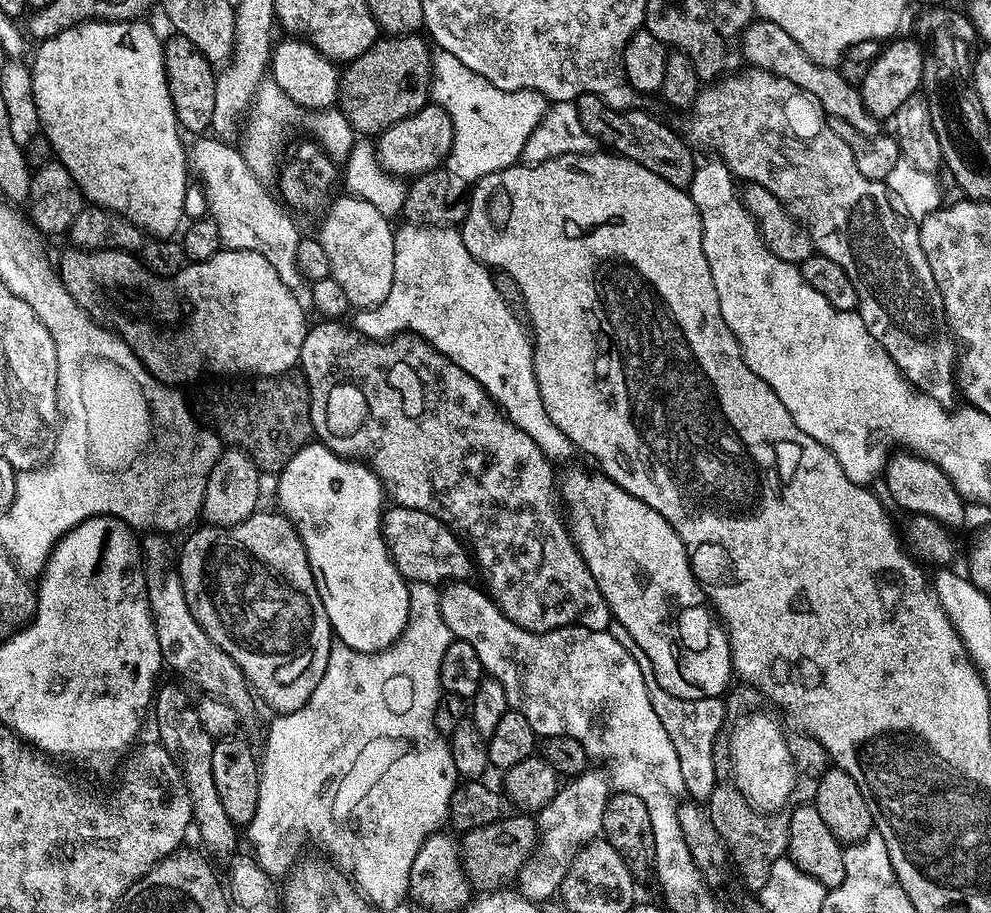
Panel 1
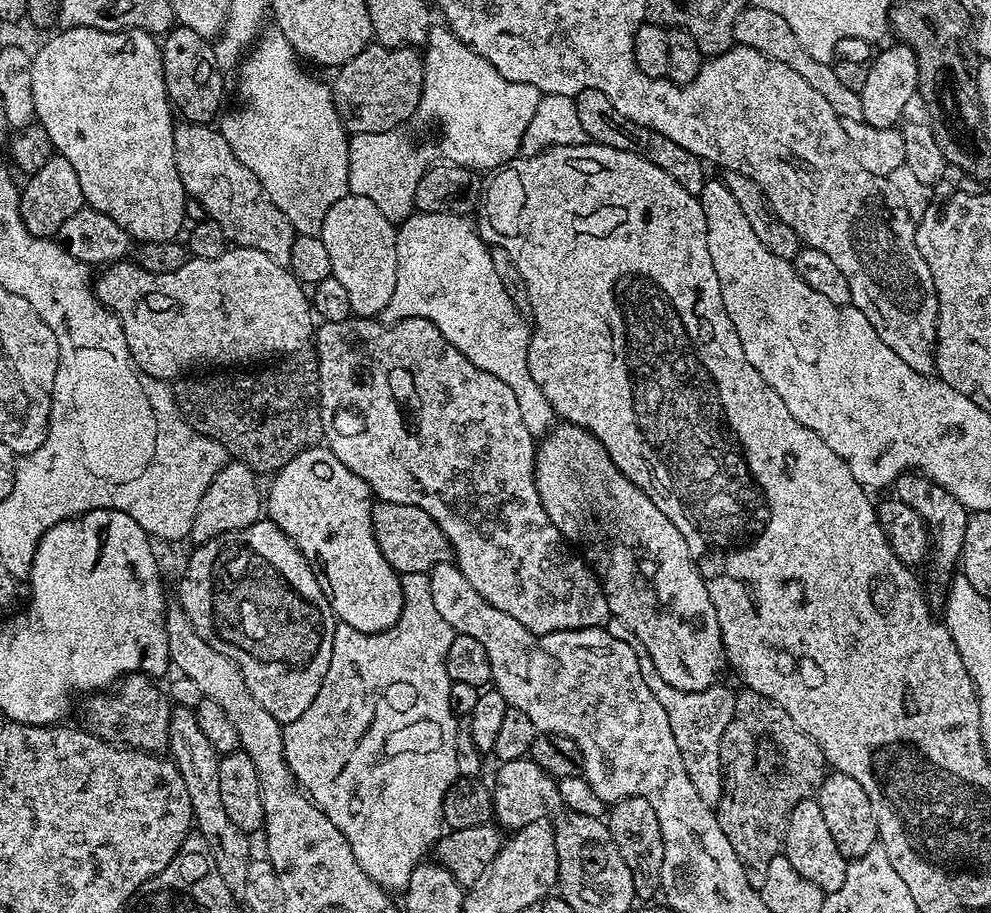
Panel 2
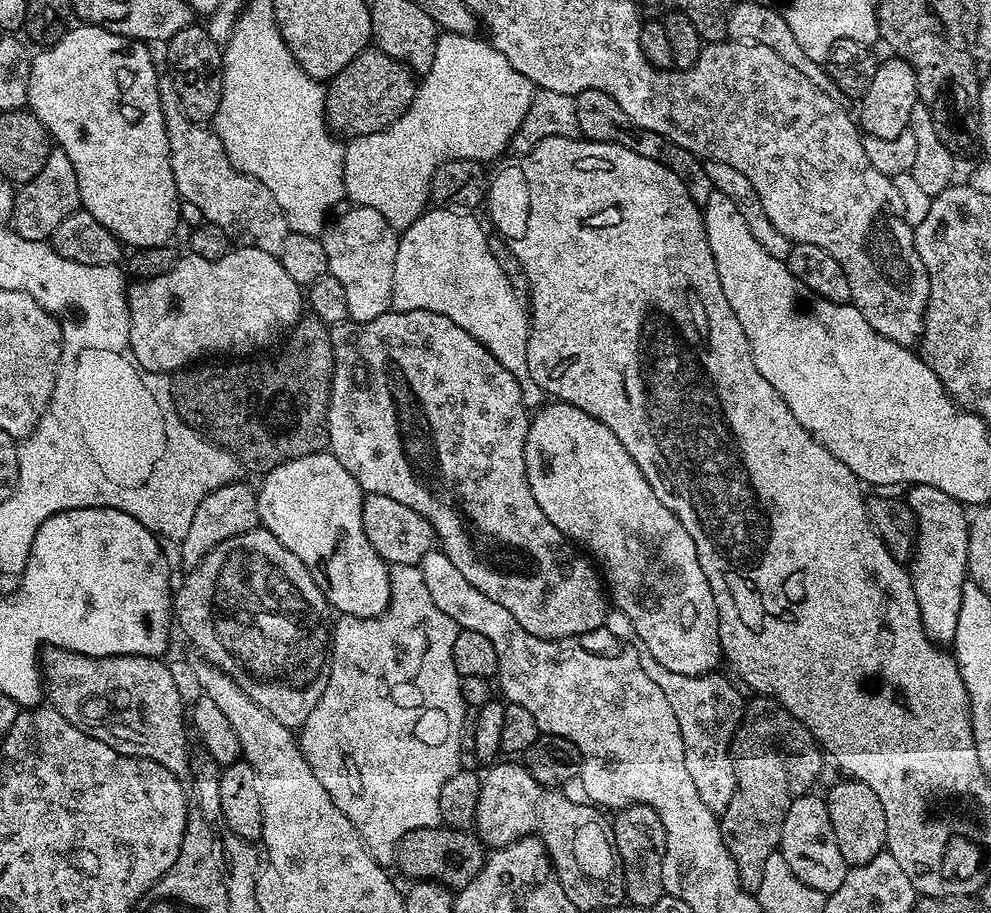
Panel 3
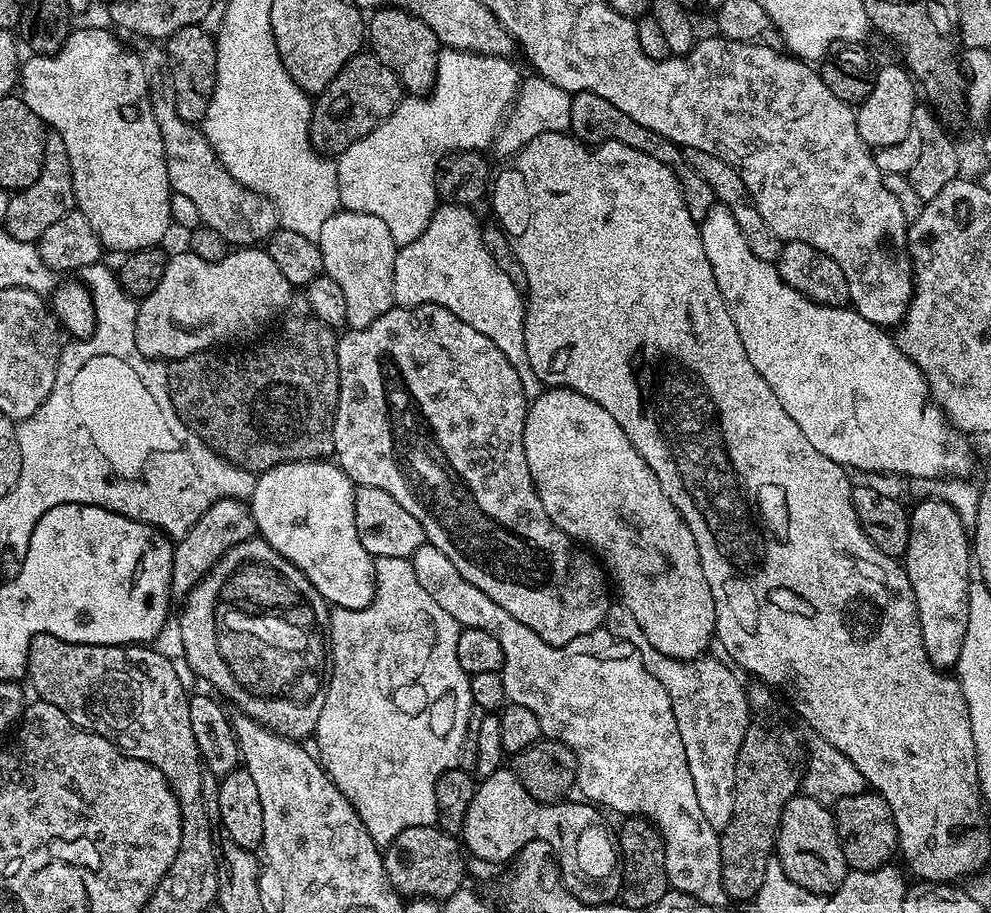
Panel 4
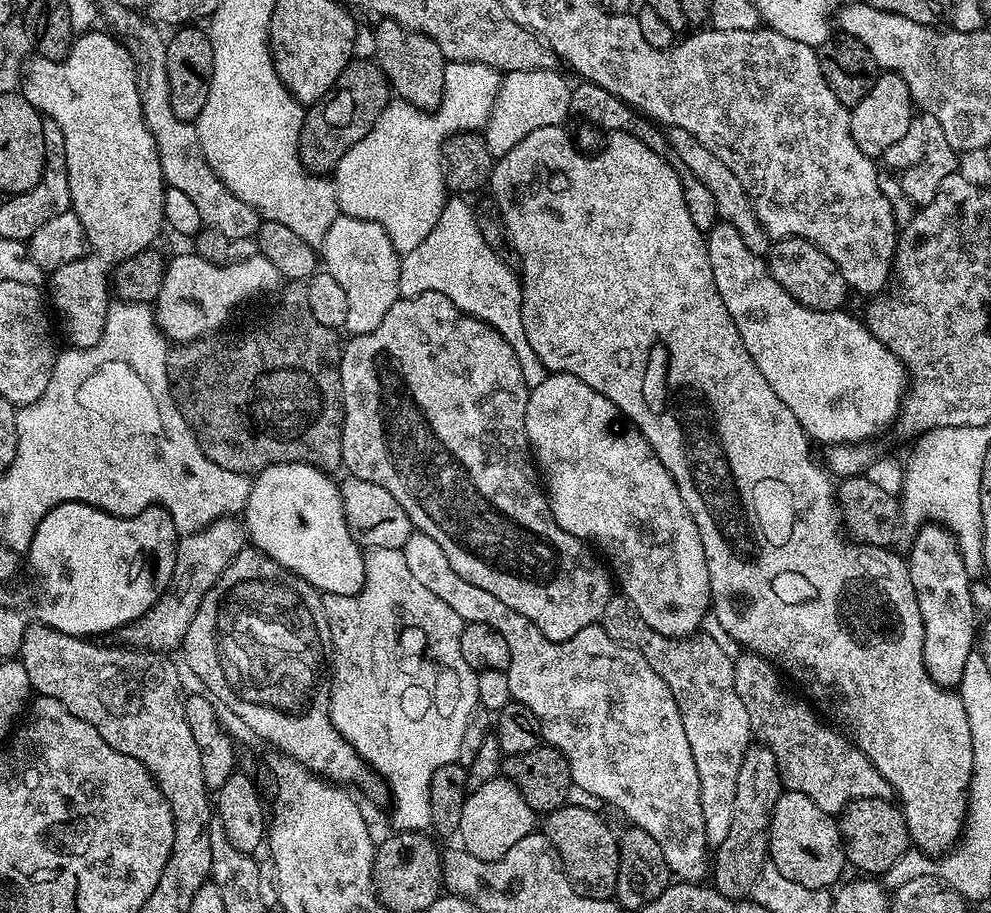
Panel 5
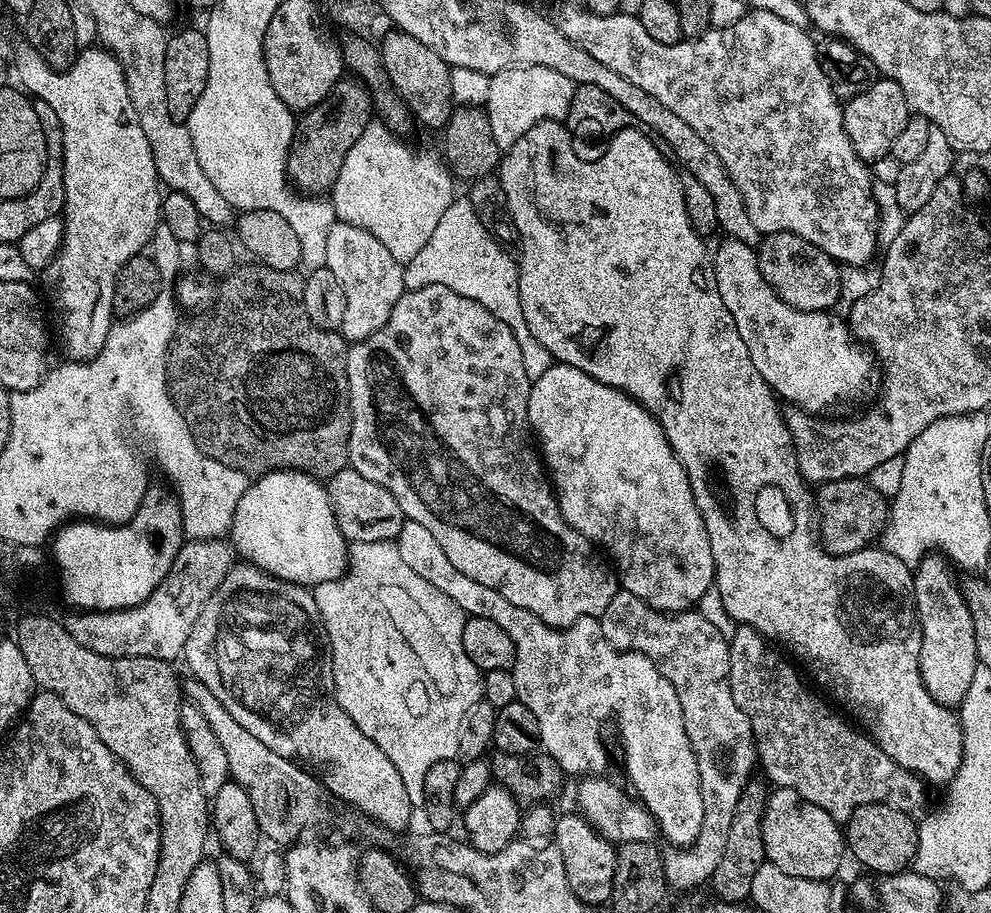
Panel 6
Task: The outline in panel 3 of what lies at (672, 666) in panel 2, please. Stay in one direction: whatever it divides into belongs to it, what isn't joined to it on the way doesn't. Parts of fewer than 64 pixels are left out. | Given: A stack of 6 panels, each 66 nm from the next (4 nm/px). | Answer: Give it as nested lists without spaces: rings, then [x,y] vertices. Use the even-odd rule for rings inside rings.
[[[548,402],[535,409],[534,415],[529,419],[524,457],[526,458],[526,478],[530,482],[530,494],[534,494],[534,502],[538,502],[538,506],[542,506],[542,514],[546,514],[546,518],[550,518],[550,522],[554,522],[554,526],[558,526],[561,534],[583,549],[589,557],[594,558],[595,567],[606,585],[606,592],[611,603],[620,608],[622,614],[626,614],[626,618],[630,618],[630,622],[634,622],[634,630],[638,634],[642,647],[650,650],[650,654],[654,654],[656,661],[662,666],[666,666],[666,670],[674,670],[674,674],[703,676],[705,672],[713,671],[717,667],[715,664],[721,663],[722,660],[720,631],[718,630],[718,606],[714,602],[714,590],[710,590],[710,582],[698,562],[698,550],[694,546],[694,538],[690,538],[690,534],[686,534],[682,522],[678,522],[676,515],[670,510],[666,510],[666,506],[662,506],[662,502],[658,502],[654,490],[650,490],[650,482],[646,482],[642,470],[638,470],[634,458],[630,458],[630,454],[622,446],[622,442],[618,442],[618,438],[598,418],[586,414],[586,410],[573,404]]]

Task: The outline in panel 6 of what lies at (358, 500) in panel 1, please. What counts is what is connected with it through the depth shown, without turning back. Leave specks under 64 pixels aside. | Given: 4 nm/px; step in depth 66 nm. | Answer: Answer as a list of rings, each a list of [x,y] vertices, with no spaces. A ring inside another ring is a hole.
[[[304,470],[267,472],[253,479],[234,510],[230,543],[247,563],[291,584],[315,586],[348,571],[350,544],[338,530],[328,489]]]

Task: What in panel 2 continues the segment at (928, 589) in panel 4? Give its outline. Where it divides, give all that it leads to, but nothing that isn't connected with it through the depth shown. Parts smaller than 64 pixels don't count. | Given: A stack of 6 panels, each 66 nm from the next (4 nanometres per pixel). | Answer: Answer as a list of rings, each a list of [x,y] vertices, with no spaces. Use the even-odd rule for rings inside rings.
[[[919,474],[899,476],[894,491],[895,499],[918,510],[922,522],[928,525],[932,572],[938,579],[947,581],[957,571],[962,546],[966,542],[966,522],[970,515],[968,509],[962,506],[962,502],[958,502],[958,498],[954,498],[954,494],[950,494],[950,490],[942,490],[942,486]]]

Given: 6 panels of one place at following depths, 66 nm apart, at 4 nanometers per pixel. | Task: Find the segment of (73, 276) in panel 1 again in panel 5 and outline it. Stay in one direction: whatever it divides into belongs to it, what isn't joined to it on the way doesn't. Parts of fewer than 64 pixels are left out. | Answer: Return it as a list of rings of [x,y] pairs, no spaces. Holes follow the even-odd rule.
[[[195,254],[169,259],[164,269],[162,290],[154,301],[156,327],[172,342],[200,340],[201,332],[215,328],[231,304],[239,303],[260,288],[272,287],[277,272],[274,262],[259,254],[226,265],[206,262],[206,258]]]

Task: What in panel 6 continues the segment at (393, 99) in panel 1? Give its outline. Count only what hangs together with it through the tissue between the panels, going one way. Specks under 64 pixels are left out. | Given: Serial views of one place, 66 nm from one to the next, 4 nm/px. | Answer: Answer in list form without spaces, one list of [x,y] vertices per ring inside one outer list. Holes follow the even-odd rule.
[[[341,78],[334,86],[331,96],[327,96],[318,106],[309,108],[296,120],[288,158],[288,179],[291,183],[304,194],[331,193],[335,189],[336,179],[342,170],[342,162],[346,162],[346,154],[350,154],[350,146],[358,142],[362,130],[366,130],[366,126],[372,119],[374,119],[374,105],[368,87],[361,80]]]

